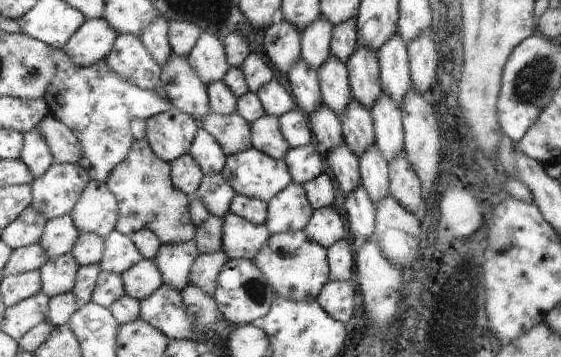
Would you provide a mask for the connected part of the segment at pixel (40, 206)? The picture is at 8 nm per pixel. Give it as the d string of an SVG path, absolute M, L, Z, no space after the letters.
M56 162L45 176L32 184L32 207L45 214L48 221L71 215L91 182L92 176L85 166Z

